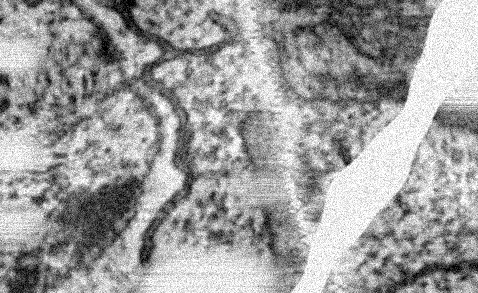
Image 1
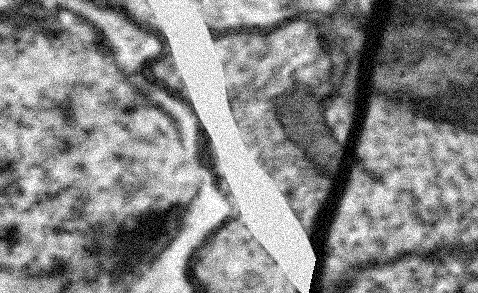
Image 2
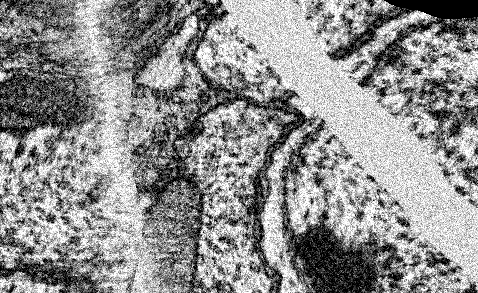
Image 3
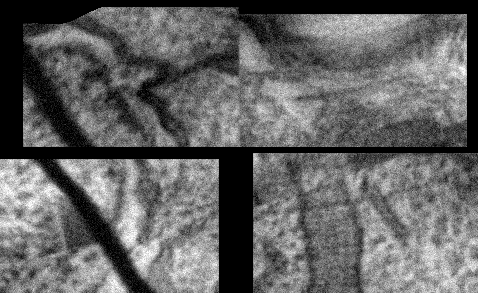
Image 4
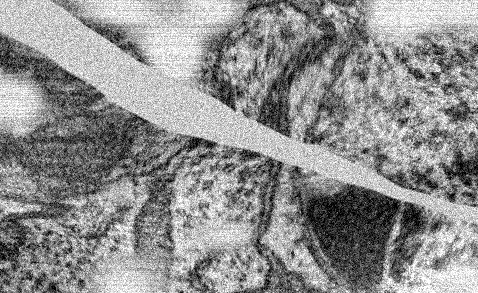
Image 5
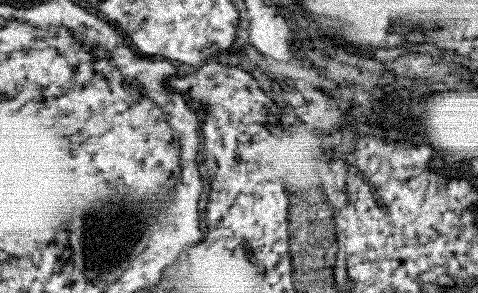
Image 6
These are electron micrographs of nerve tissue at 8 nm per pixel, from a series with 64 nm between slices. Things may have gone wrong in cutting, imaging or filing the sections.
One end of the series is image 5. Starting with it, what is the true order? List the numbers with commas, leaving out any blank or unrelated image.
5, 6, 4, 3, 1, 2

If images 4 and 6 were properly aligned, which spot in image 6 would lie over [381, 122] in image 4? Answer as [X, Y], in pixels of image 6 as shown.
[423, 86]

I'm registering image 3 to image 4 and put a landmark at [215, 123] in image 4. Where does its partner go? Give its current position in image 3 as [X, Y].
[239, 149]

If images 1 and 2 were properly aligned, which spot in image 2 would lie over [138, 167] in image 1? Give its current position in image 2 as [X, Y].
[184, 190]

